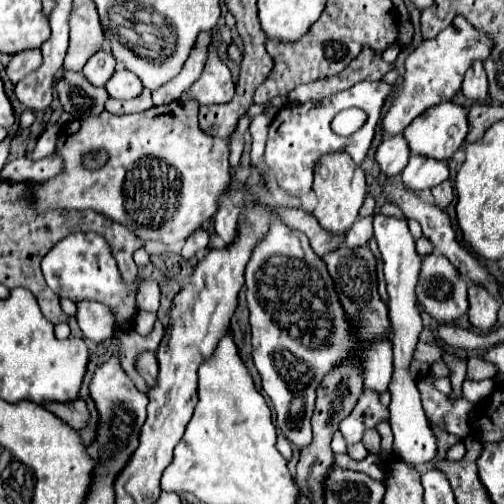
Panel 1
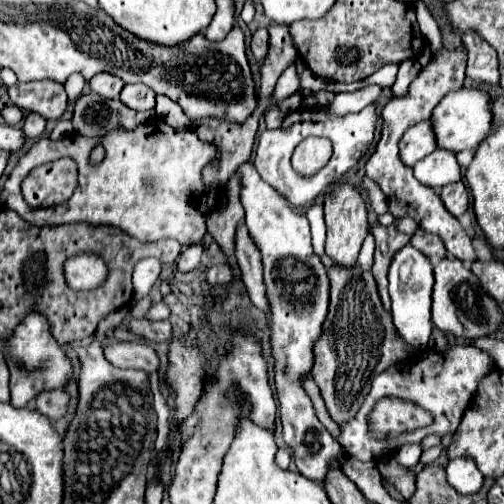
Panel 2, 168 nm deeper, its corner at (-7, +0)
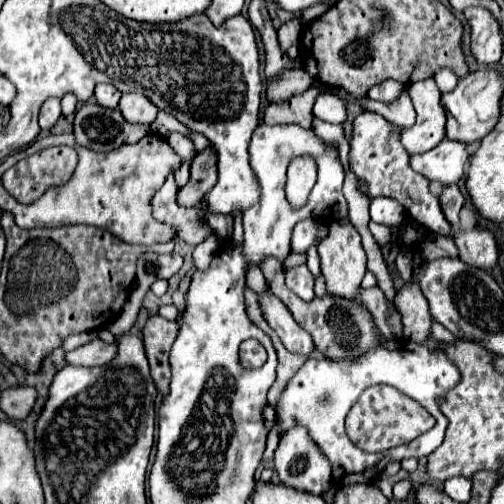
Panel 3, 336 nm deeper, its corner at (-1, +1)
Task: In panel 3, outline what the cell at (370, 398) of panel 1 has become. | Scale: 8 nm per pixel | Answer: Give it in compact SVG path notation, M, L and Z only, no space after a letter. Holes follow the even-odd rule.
M381 339L381 343L367 353L363 353L357 359L339 359L339 361L317 361L307 359L299 371L289 379L285 385L279 403L277 403L277 425L279 425L279 437L283 437L291 427L301 425L307 429L311 441L321 449L321 453L329 459L331 467L335 469L335 481L339 487L351 485L351 483L373 483L381 475L387 463L401 461L409 457L425 457L437 445L441 445L447 429L445 415L437 409L437 401L441 393L447 393L457 385L459 373L457 367L439 351L429 349L425 345L419 345L409 339ZM387 383L395 387L397 391L409 395L419 405L423 405L433 417L435 425L427 433L419 435L417 439L397 445L383 453L365 453L345 433L345 417L347 411L355 405L357 397L371 385Z

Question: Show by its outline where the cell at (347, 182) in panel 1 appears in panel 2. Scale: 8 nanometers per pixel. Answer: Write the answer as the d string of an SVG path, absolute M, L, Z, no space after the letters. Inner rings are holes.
M335 184L333 190L325 196L323 212L325 212L325 224L327 224L325 252L339 266L353 266L357 262L357 254L359 254L359 248L363 244L363 238L369 232L369 226L367 226L367 202L365 202L361 190L351 186L351 184Z

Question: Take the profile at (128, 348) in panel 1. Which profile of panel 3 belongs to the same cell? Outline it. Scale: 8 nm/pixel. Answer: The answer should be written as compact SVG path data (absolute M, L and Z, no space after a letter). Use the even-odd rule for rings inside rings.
M161 315L149 317L149 321L143 329L151 375L153 375L153 381L155 381L163 399L169 395L169 381L171 381L169 351L171 351L173 341L177 339L177 335L179 335L179 323L167 321Z

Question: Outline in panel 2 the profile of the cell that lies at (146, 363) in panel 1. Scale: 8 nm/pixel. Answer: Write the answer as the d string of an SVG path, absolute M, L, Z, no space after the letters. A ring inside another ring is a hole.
M121 342L105 346L105 358L117 368L135 368L145 370L147 374L159 370L159 358L155 350L147 344L133 344L133 342Z

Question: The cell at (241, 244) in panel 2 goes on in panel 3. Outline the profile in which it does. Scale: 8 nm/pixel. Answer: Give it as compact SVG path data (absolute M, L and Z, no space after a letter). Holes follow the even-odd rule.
M271 291L259 295L259 301L263 307L265 319L277 331L277 335L281 337L281 343L285 345L285 349L289 353L311 355L315 351L315 343L313 343L311 335L297 325L297 321L289 313L289 309Z

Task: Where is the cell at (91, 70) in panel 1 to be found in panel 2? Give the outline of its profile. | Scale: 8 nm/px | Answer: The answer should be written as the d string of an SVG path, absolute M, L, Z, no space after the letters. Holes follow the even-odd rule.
M99 72L89 80L89 86L95 94L99 94L103 98L117 98L123 88L123 80L109 72Z

